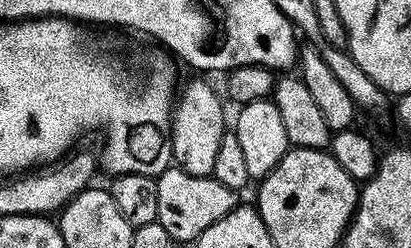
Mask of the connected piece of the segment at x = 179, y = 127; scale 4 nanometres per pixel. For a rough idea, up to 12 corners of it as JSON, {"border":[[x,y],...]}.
{"border":[[202,77],[182,83],[171,157],[211,177],[228,129],[224,99]]}

